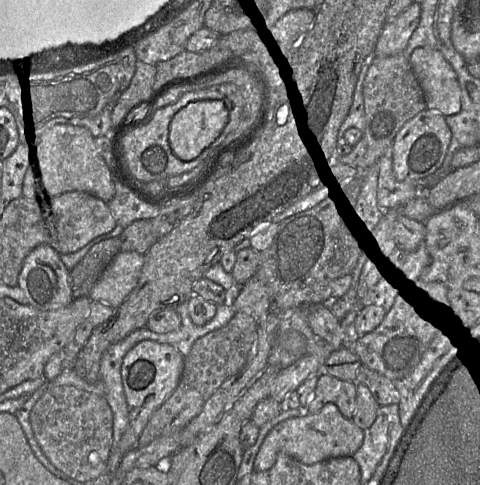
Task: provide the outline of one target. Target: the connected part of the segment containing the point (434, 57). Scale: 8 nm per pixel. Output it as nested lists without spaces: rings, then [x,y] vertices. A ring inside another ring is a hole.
[[[416,48],[409,59],[427,108],[444,116],[461,111],[461,87],[451,63],[437,49]]]

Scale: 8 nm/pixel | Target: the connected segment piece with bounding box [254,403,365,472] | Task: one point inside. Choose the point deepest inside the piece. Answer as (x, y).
(327, 434)

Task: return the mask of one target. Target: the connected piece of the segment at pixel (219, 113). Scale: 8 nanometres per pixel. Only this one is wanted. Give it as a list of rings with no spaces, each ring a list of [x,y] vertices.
[[[220,100],[188,103],[174,115],[169,125],[173,154],[182,161],[195,159],[222,133],[227,118],[227,109]]]

